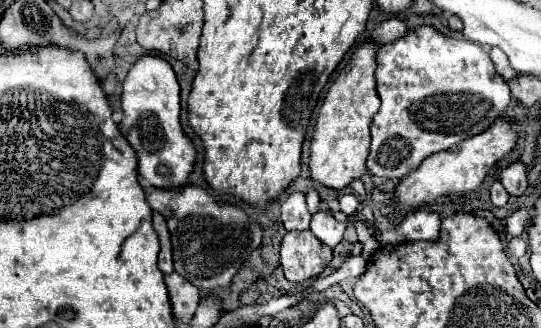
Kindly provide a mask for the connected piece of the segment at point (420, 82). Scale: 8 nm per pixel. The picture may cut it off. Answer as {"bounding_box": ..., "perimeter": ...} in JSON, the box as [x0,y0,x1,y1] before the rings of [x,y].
{"bounding_box":[366,26,512,180],"perimeter":[[[418,26],[414,30],[408,30],[404,38],[388,42],[380,48],[376,86],[382,106],[372,120],[372,146],[366,166],[374,176],[394,180],[400,180],[402,176],[414,172],[430,154],[448,150],[464,138],[476,136],[490,128],[496,118],[502,118],[506,114],[506,108],[512,100],[508,82],[494,70],[490,56],[478,44],[446,38],[432,26]]]}

